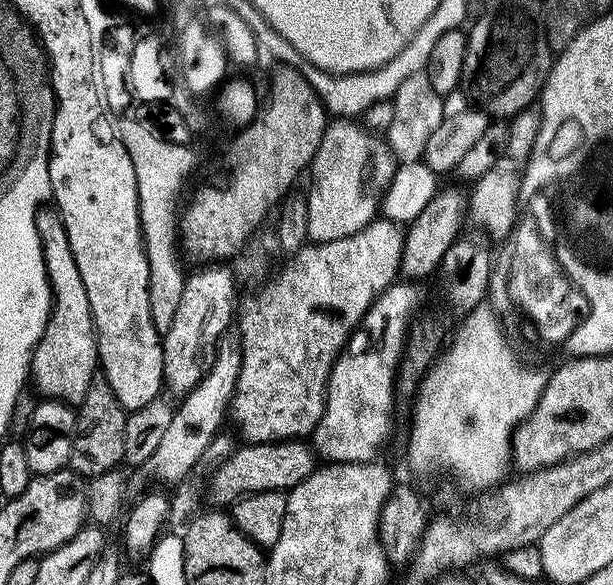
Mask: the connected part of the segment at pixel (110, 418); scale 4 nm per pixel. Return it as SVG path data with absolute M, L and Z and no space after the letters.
M97 373L90 381L90 389L86 389L86 397L78 404L76 411L76 436L72 446L71 470L85 477L117 470L124 463L122 433L125 429L125 409L114 397L114 389L110 389L103 374Z

